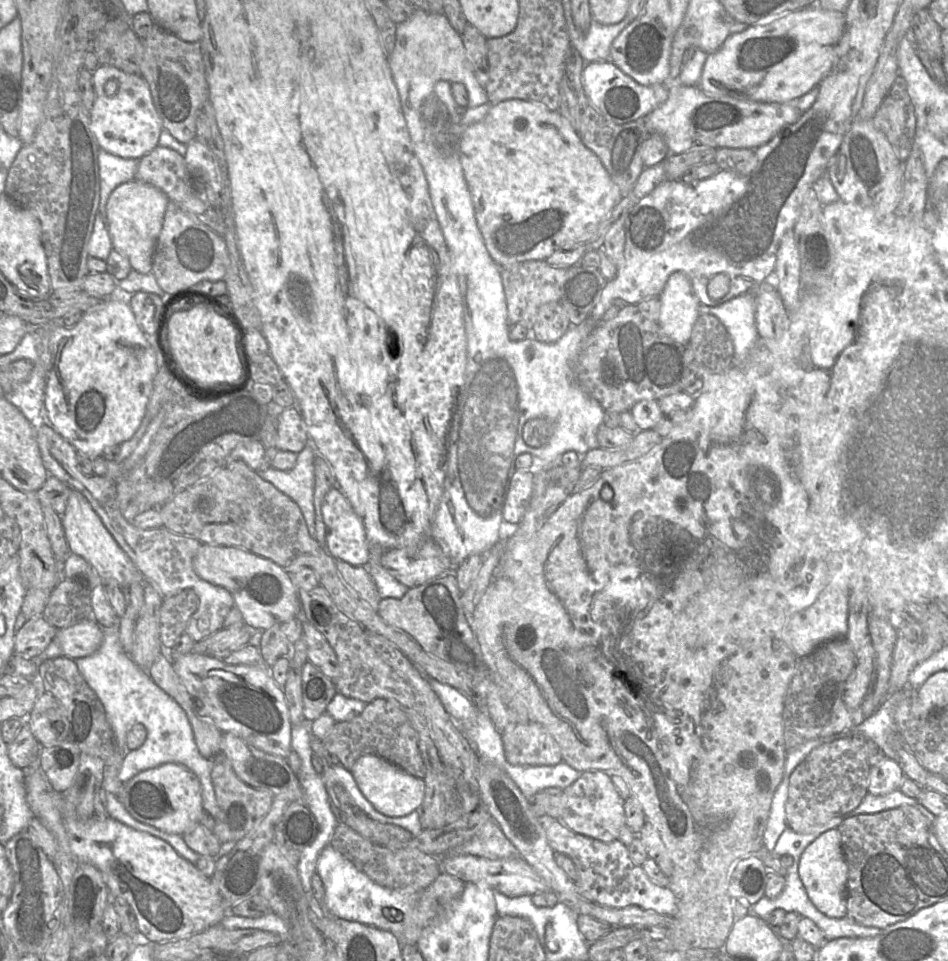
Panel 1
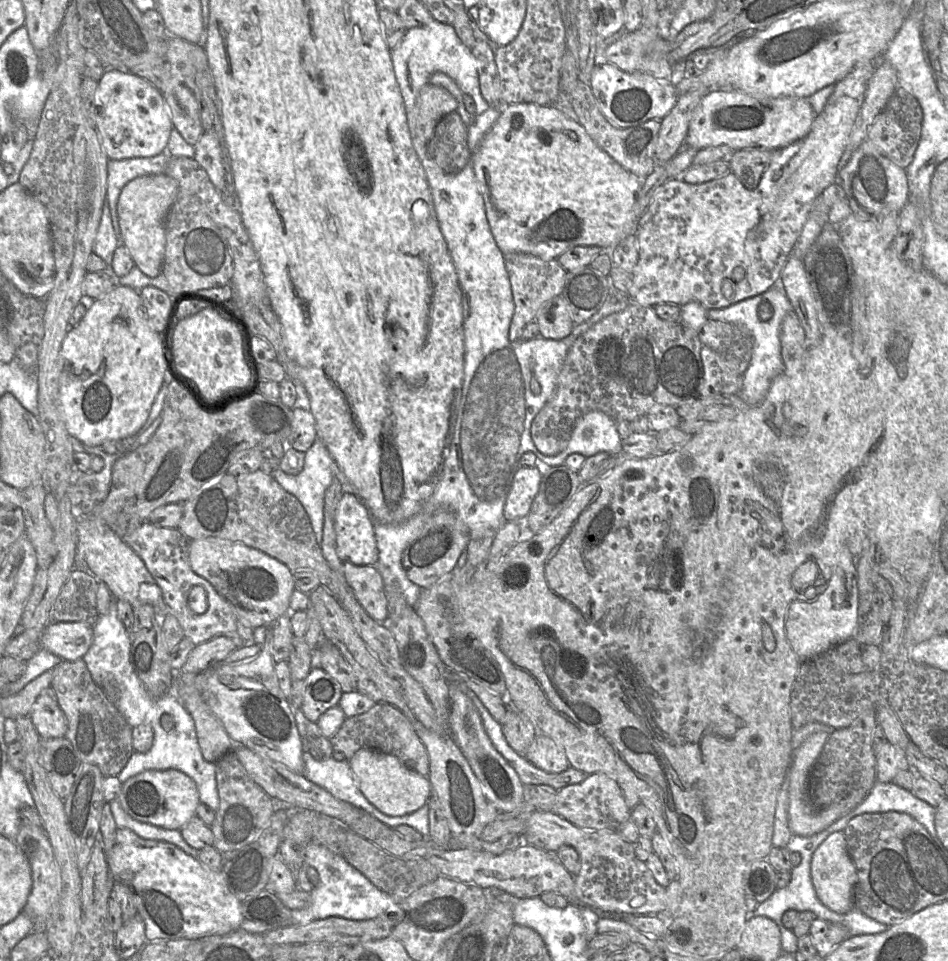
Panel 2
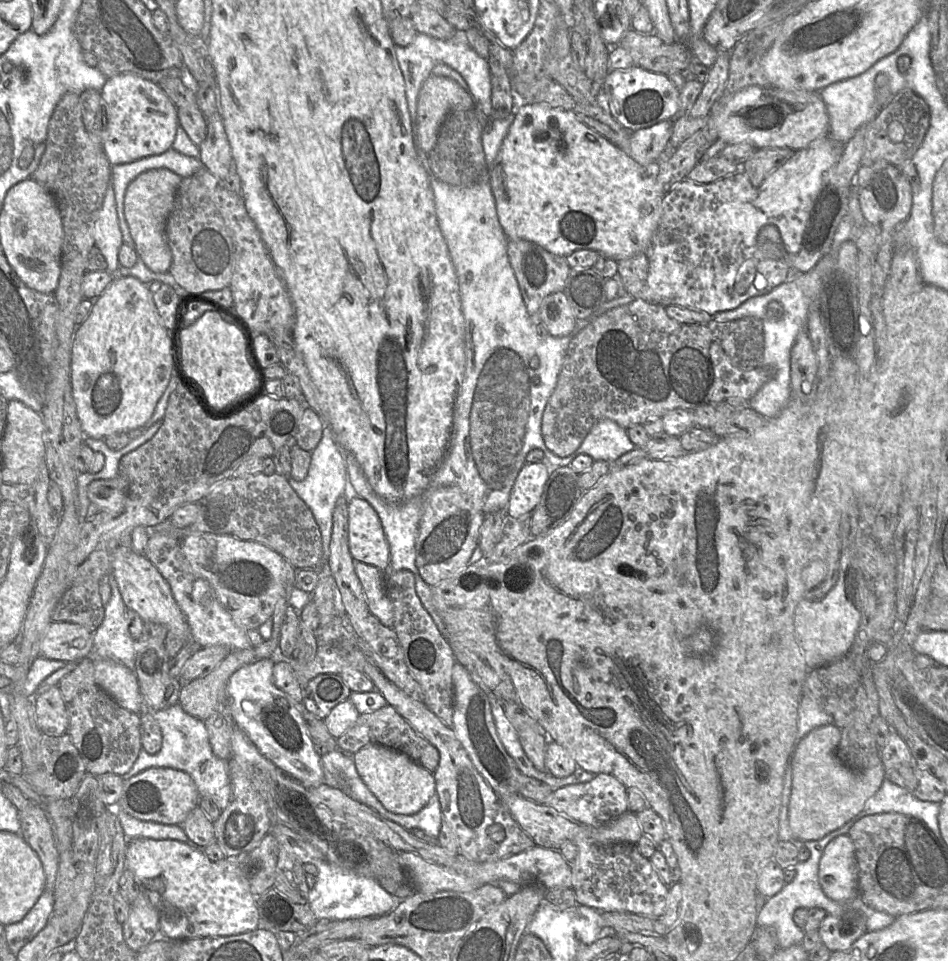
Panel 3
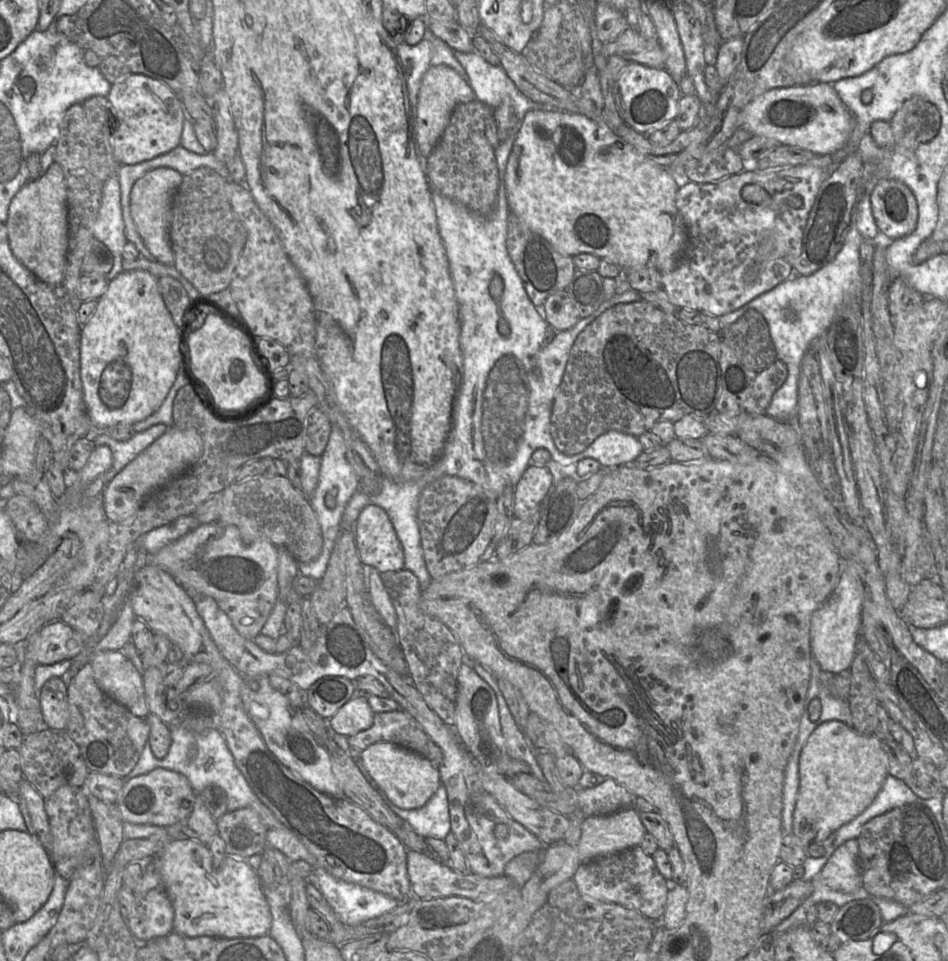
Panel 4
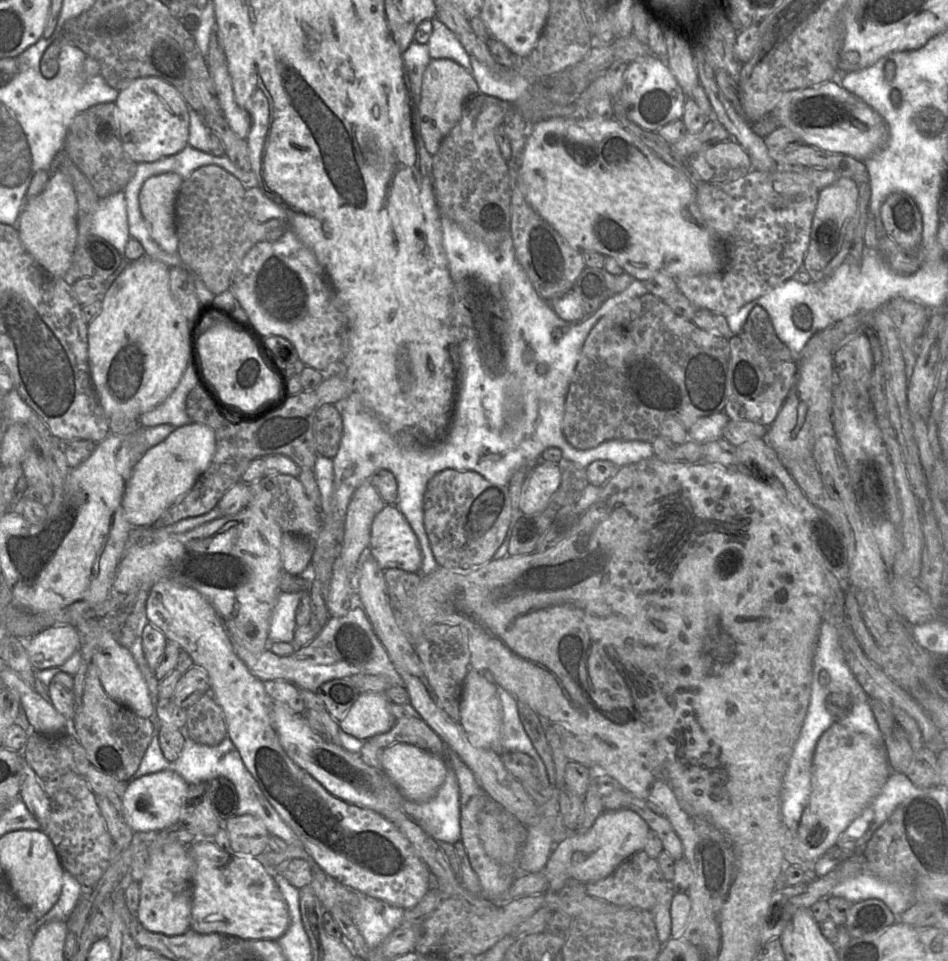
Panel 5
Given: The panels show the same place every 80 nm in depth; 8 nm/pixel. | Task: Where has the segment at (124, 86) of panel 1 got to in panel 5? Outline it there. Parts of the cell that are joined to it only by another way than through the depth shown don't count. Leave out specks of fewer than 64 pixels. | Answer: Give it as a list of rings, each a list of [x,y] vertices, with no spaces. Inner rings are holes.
[[[142,77],[118,91],[115,105],[118,109],[122,147],[134,162],[155,162],[189,146],[190,107],[174,86],[157,77]]]

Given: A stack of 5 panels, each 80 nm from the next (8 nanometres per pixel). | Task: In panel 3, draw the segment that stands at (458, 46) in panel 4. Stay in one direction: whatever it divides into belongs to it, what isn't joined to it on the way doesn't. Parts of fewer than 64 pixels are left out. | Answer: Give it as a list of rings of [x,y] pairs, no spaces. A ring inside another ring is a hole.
[[[419,2],[413,7],[410,18],[419,33],[442,40],[456,35],[457,30],[440,13]]]

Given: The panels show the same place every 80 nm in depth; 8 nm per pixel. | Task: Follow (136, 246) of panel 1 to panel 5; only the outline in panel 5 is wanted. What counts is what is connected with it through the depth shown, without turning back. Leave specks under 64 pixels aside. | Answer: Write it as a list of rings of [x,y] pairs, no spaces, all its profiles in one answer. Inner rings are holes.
[[[168,172],[148,178],[139,193],[139,204],[152,239],[166,253],[175,254],[178,237],[175,203],[183,179]]]

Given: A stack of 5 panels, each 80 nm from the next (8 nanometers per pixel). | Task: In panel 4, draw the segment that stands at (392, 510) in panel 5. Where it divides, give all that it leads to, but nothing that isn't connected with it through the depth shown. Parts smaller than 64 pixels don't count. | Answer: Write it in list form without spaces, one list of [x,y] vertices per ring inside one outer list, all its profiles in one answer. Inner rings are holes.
[[[369,504],[354,525],[354,538],[358,556],[365,567],[372,567],[380,574],[404,569],[404,553],[401,543],[387,513],[379,506]]]

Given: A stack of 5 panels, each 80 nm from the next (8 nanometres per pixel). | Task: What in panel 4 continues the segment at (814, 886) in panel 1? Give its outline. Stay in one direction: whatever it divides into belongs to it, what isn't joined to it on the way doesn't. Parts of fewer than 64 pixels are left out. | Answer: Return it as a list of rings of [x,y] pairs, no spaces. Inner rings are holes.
[[[856,839],[847,840],[829,857],[821,870],[820,881],[833,890],[851,893],[861,886],[859,845]]]

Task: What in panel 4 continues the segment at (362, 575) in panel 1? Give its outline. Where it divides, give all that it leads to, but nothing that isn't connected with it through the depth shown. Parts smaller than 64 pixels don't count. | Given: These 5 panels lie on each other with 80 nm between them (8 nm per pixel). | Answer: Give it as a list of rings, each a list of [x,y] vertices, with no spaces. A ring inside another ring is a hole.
[[[364,567],[364,576],[366,577],[367,591],[375,610],[387,627],[395,629],[396,611],[385,588],[381,574],[372,567]]]

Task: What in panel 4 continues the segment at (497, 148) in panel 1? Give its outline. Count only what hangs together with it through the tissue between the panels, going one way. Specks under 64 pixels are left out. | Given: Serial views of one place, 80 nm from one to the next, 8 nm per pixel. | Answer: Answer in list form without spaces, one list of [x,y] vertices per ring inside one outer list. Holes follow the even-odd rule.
[[[531,110],[521,121],[520,129],[513,143],[504,174],[504,186],[510,212],[514,213],[531,231],[543,237],[562,255],[576,256],[590,253],[617,265],[622,271],[634,267],[651,266],[666,274],[674,269],[677,258],[683,250],[688,230],[676,206],[676,194],[680,179],[652,160],[640,154],[632,145],[615,135],[604,123],[595,122],[586,116],[564,111]]]

